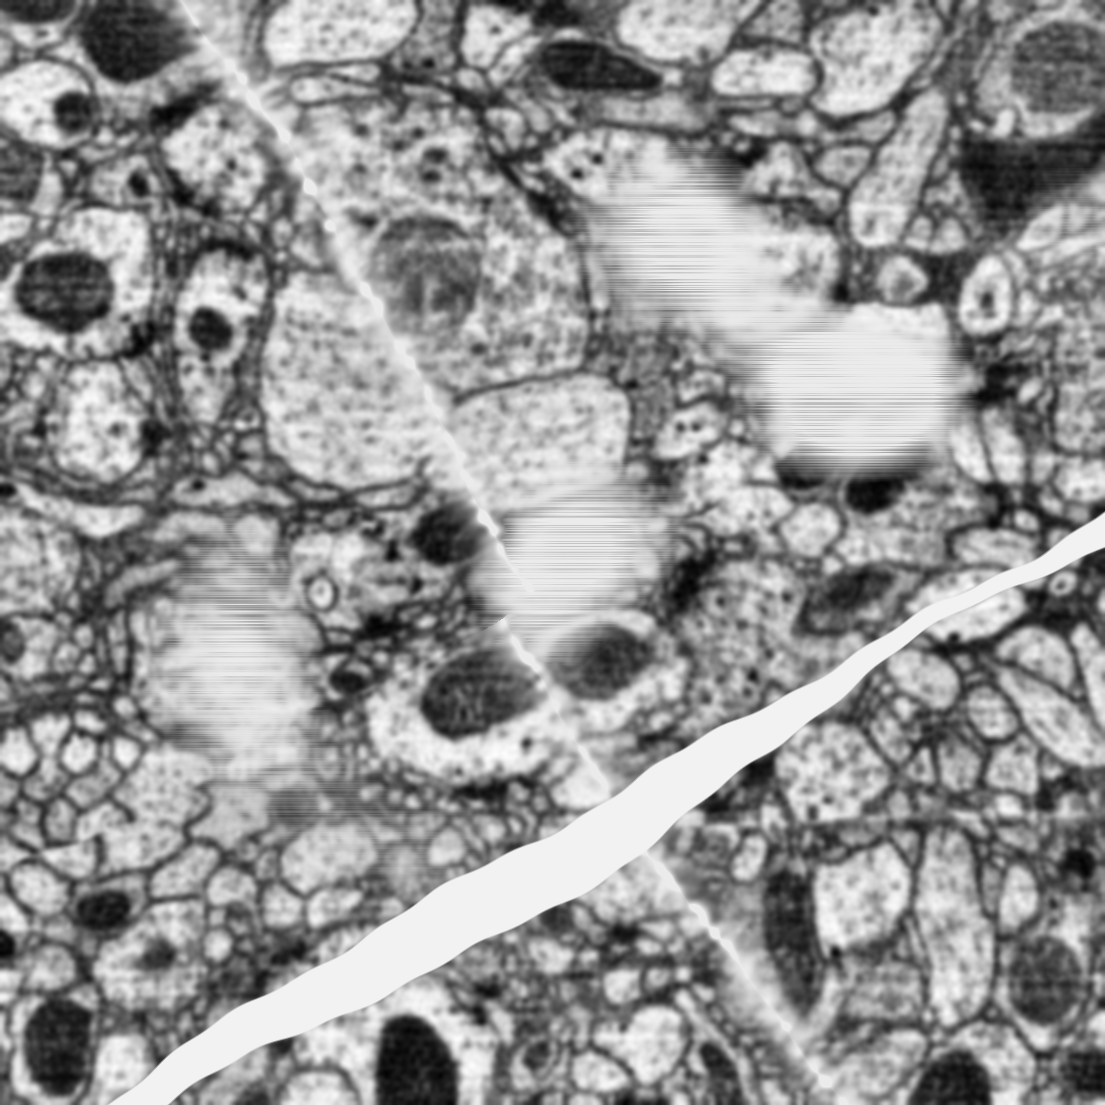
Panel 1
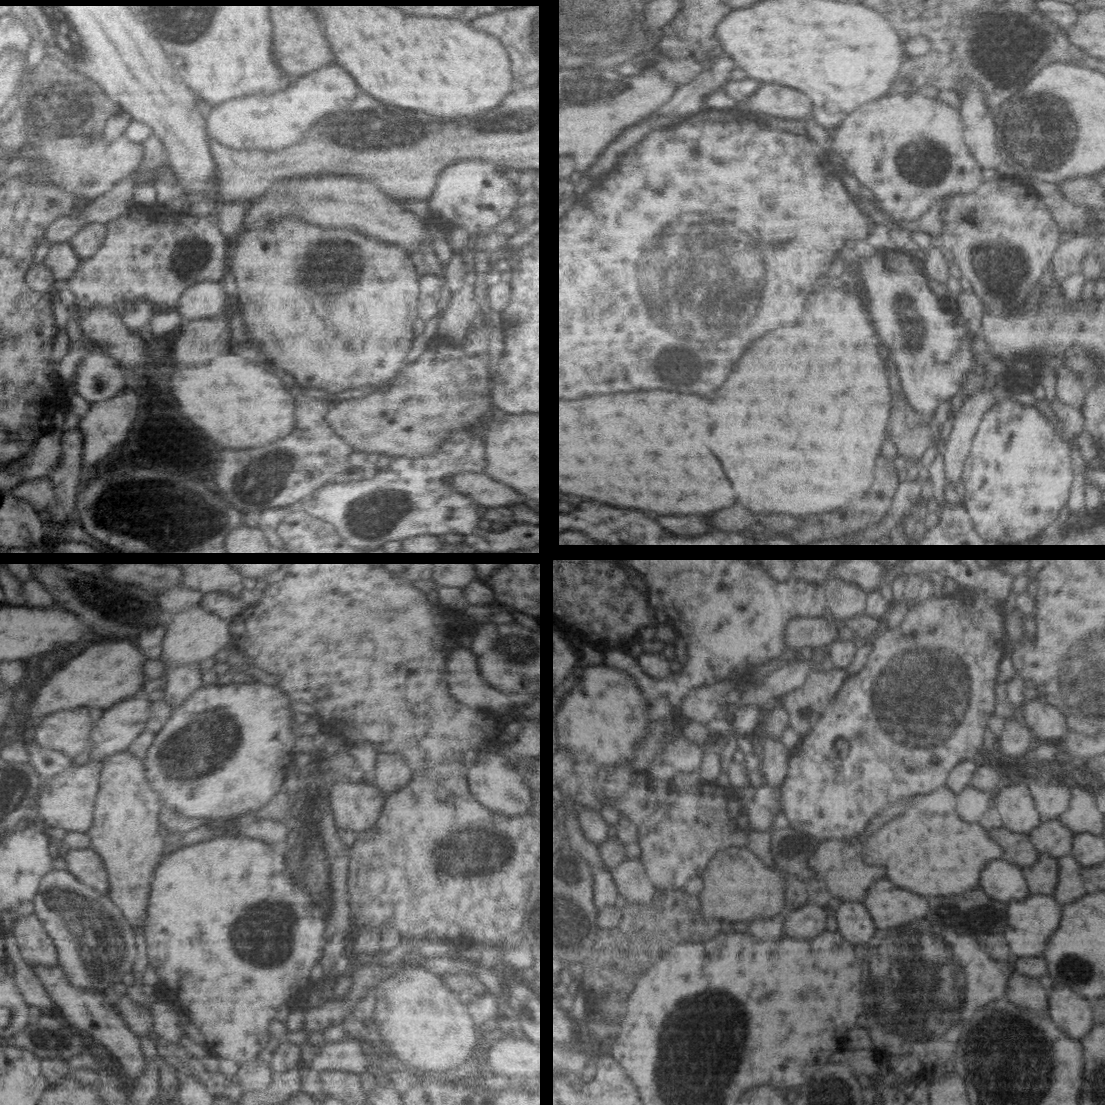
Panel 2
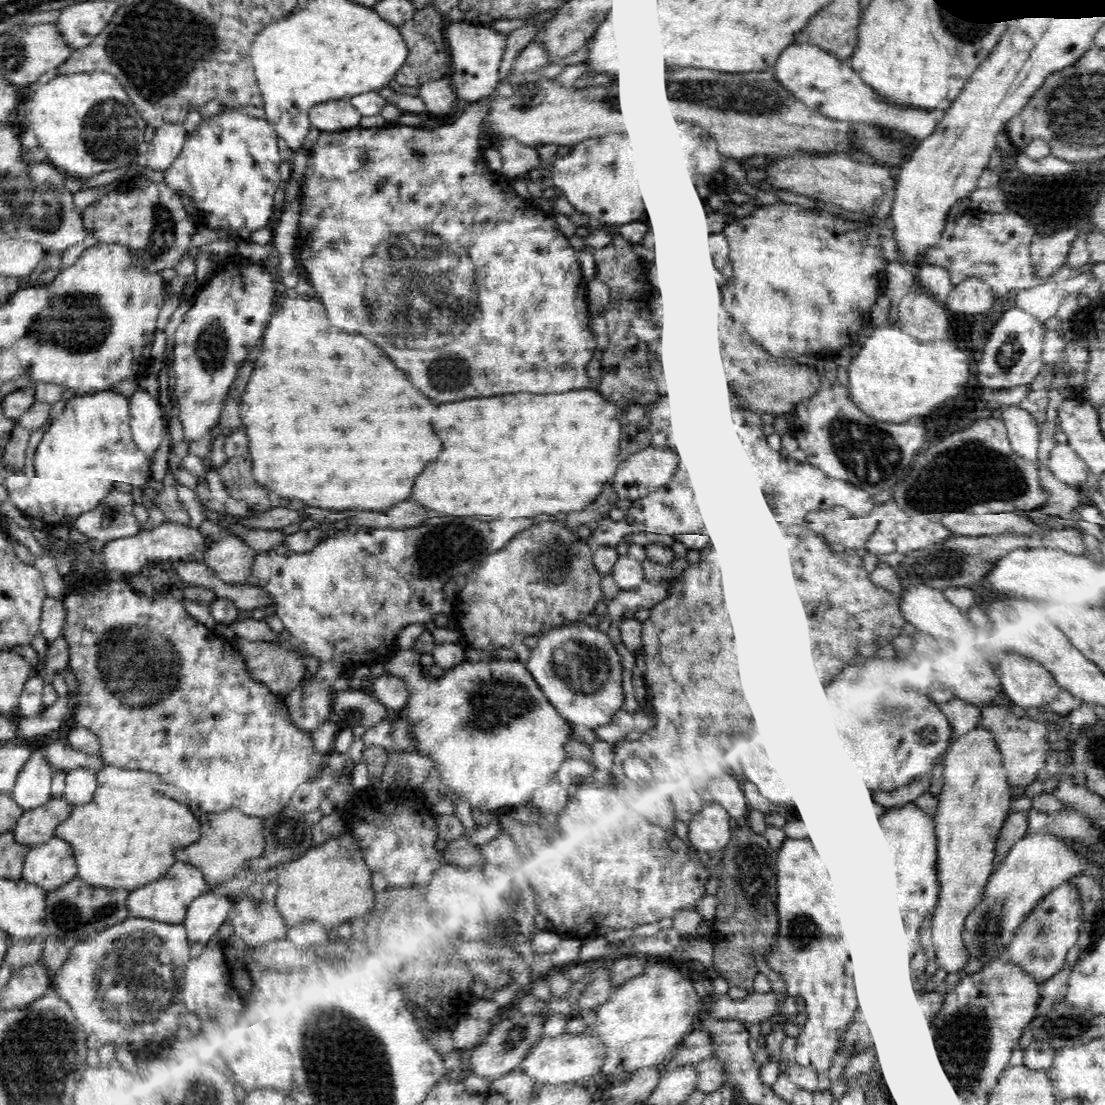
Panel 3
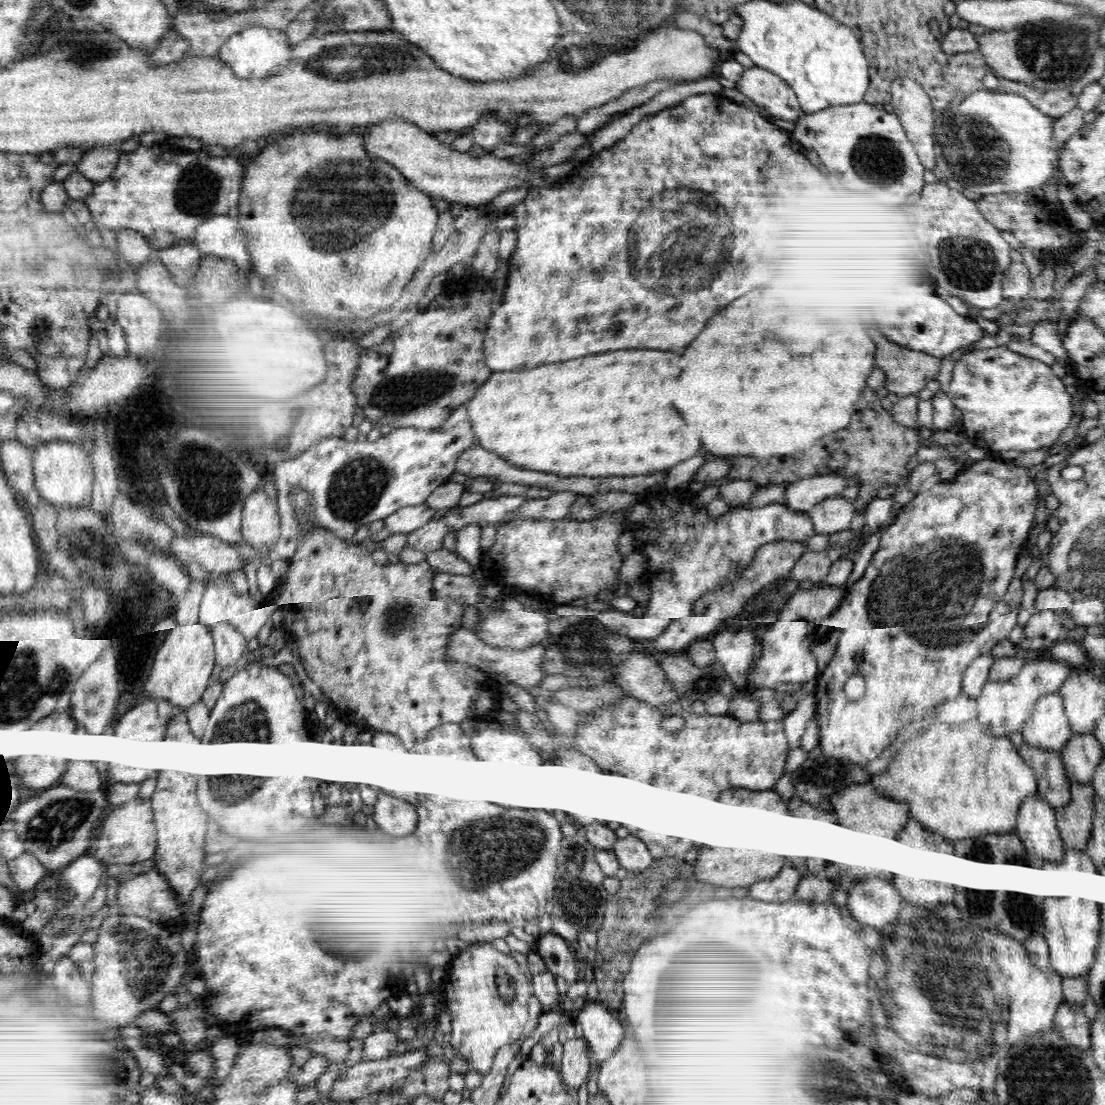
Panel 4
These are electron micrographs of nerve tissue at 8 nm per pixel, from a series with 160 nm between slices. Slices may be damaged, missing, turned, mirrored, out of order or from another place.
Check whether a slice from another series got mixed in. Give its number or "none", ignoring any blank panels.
none

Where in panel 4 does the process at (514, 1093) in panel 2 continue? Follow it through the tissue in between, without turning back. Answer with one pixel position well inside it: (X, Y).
(575, 1065)

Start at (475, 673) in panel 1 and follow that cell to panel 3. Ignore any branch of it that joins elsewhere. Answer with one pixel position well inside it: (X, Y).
(493, 732)

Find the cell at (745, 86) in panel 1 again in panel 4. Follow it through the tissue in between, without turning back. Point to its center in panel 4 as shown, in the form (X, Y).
(256, 52)

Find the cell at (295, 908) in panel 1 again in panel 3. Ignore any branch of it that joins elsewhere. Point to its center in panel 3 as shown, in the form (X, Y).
(256, 923)

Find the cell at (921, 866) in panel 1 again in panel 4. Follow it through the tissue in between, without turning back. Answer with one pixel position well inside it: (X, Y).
(183, 829)

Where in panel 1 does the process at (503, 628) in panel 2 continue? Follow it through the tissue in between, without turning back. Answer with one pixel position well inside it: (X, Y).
(607, 664)

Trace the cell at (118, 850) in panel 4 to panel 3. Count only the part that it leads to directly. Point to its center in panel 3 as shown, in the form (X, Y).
(1021, 744)

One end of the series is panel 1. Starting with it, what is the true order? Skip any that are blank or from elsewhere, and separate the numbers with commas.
1, 3, 2, 4

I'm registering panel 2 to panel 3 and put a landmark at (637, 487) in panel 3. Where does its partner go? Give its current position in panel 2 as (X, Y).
(462, 497)

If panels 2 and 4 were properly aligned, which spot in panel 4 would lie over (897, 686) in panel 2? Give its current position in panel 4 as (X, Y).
(896, 589)

